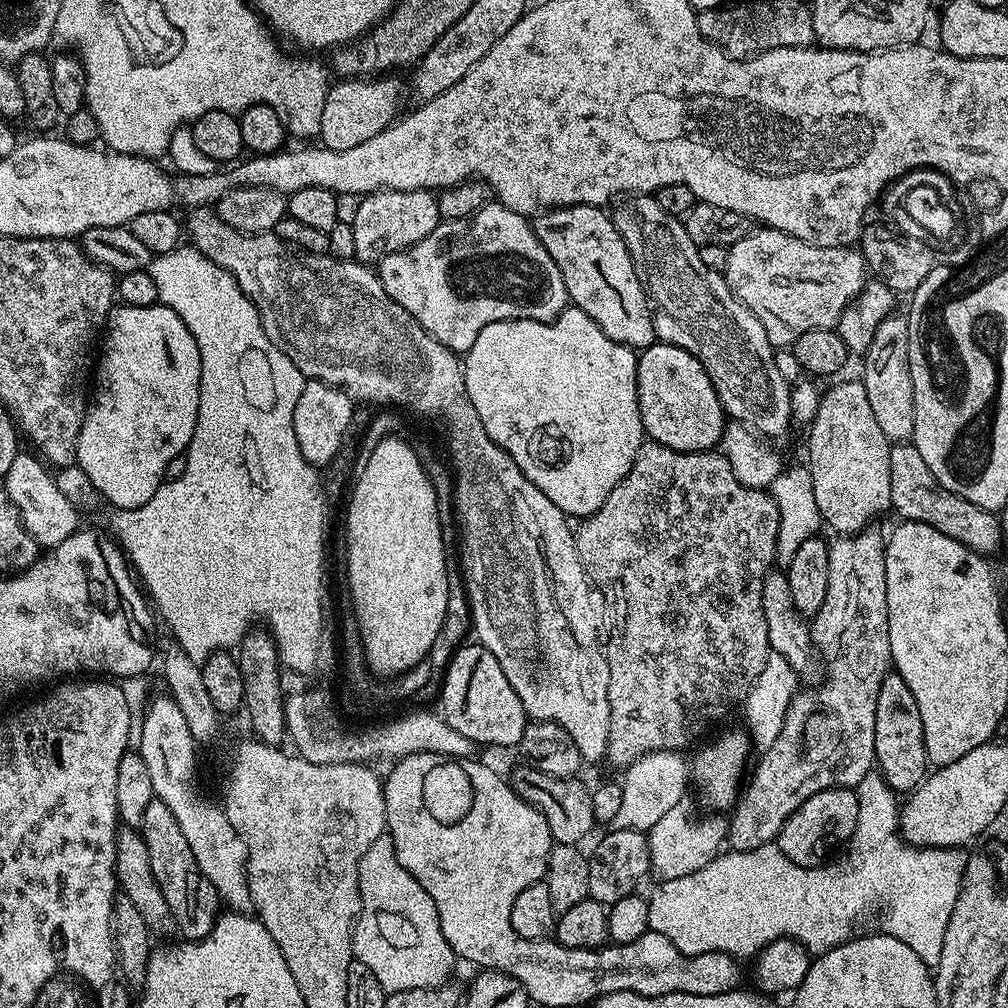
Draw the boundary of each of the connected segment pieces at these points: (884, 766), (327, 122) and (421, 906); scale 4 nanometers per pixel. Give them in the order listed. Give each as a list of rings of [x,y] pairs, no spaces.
[[[894,670],[882,682],[882,690],[878,690],[878,714],[874,722],[874,746],[876,747],[876,763],[881,776],[893,792],[897,794],[911,794],[924,783],[930,772],[930,761],[924,749],[924,735],[922,734],[922,714],[918,714],[918,702],[914,694],[910,694],[910,686]]]
[[[385,74],[375,78],[337,79],[329,87],[322,106],[319,143],[330,150],[351,150],[395,124],[402,112],[400,84],[396,78],[395,75]]]
[[[379,836],[366,850],[360,859],[360,916],[352,929],[352,955],[361,960],[382,982],[385,994],[401,992],[407,988],[434,988],[439,989],[444,980],[452,972],[452,967],[458,964],[458,957],[452,953],[452,947],[442,938],[442,926],[438,922],[438,910],[434,906],[434,898],[422,890],[422,886],[412,875],[410,870],[398,862],[394,854],[394,842],[391,836]]]

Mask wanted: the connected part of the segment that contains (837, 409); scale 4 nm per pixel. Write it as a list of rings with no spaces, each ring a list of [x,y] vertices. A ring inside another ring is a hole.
[[[856,378],[856,380],[844,380],[841,384],[833,386],[829,392],[825,391],[820,398],[820,405],[818,406],[818,414],[814,417],[808,432],[808,460],[806,460],[806,467],[813,476],[813,490],[814,499],[818,504],[821,518],[825,525],[833,528],[833,533],[836,534],[855,534],[869,523],[871,516],[880,516],[885,511],[886,513],[892,507],[892,499],[890,498],[890,450],[892,444],[886,438],[886,434],[882,434],[882,429],[878,427],[878,422],[874,419],[874,410],[870,410],[870,398],[866,398],[866,386],[863,379]]]

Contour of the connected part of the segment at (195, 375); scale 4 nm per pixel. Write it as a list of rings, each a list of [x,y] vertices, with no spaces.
[[[159,302],[146,306],[145,308],[130,308],[127,306],[113,307],[108,314],[106,321],[106,335],[104,340],[104,392],[100,392],[91,397],[87,412],[84,413],[82,430],[78,434],[78,446],[76,447],[76,464],[86,474],[86,478],[91,482],[93,489],[100,492],[113,505],[113,509],[137,508],[146,502],[159,490],[161,484],[166,479],[164,471],[168,468],[168,463],[177,456],[183,457],[188,450],[188,443],[196,429],[198,422],[198,402],[200,401],[200,355],[198,354],[198,342],[194,342],[194,334],[186,330],[186,322],[178,318],[178,314],[173,308],[167,308],[165,304]]]

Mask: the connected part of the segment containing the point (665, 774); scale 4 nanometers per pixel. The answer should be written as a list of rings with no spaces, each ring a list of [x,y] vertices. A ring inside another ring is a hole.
[[[651,752],[623,769],[622,806],[612,819],[611,827],[647,834],[660,817],[678,806],[685,799],[688,784],[690,788],[690,764],[682,757],[680,752]]]

